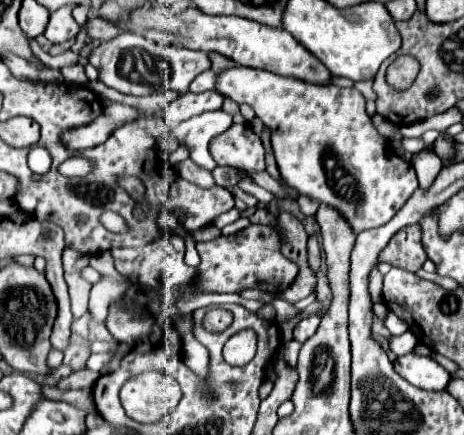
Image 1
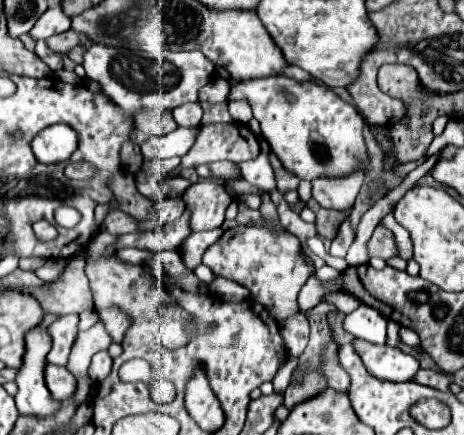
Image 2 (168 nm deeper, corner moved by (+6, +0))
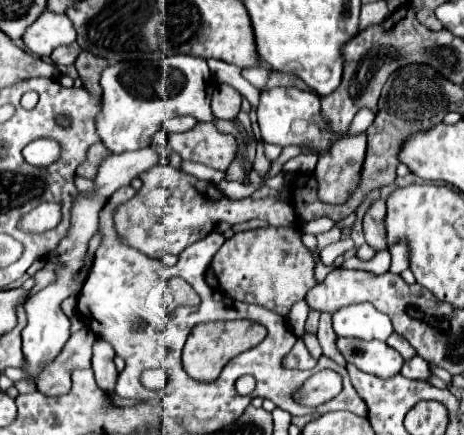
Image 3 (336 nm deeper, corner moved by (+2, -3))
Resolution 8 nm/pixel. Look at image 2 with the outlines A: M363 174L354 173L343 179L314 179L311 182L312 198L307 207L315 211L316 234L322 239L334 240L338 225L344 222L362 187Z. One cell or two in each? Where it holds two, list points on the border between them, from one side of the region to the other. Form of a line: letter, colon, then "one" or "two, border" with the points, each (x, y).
A: two, border (312, 198), (326, 209), (341, 213), (346, 210), (348, 211)

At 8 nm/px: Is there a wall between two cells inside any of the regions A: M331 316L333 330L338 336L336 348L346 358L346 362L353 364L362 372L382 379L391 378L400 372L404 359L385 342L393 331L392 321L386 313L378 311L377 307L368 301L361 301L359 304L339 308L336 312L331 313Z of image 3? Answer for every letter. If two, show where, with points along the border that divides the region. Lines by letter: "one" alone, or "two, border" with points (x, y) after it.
A: two, border (338, 337), (350, 336), (384, 341)

